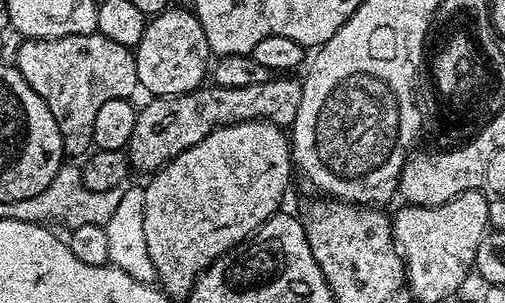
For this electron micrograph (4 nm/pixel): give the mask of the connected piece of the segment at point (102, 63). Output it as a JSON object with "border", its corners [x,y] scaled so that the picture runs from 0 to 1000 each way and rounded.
{"border":[[[192,102],[133,122],[51,129],[42,142],[32,224],[48,248],[55,287],[95,340],[95,366],[103,366],[103,393],[111,393],[111,419],[119,419],[125,508],[139,525],[168,521],[186,475],[182,419],[198,353],[206,353],[214,327],[257,327],[267,317],[265,304],[275,304],[261,162],[226,142]]]}

